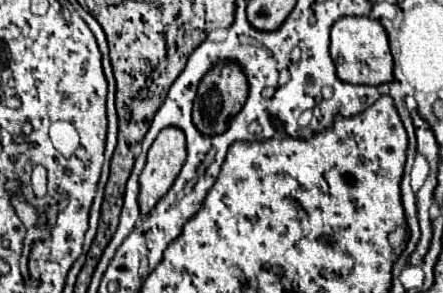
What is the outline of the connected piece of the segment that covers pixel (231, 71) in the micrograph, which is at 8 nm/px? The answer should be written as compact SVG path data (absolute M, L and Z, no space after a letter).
M217 62L199 82L195 104L193 104L195 126L207 136L225 132L231 118L243 108L247 100L247 92L249 92L249 84L247 84L247 76L241 70L241 66L235 62Z

